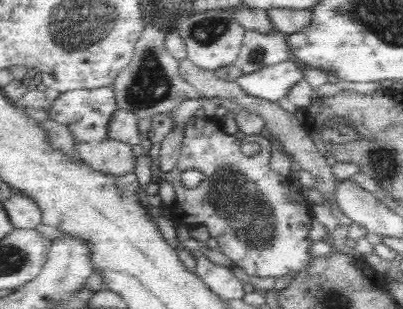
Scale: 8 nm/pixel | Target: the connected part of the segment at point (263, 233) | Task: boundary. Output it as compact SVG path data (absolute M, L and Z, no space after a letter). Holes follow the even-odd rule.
M169 114L154 116L151 120L151 131L148 139L151 141L149 155L151 159L150 170L154 177L159 177L165 182L171 183L176 191L176 201L171 209L170 219L176 225L186 224L191 227L204 225L210 237L218 241L218 251L224 253L237 267L241 267L250 277L283 277L293 273L305 271L314 257L311 256L311 244L309 239L309 227L313 221L307 201L298 191L293 191L287 175L275 172L270 166L271 142L268 138L255 135L253 141L260 145L257 157L245 156L241 152L242 139L234 135L223 133L219 123L201 120L195 116L188 122L183 135L180 156L175 167L170 172L164 172L159 167L159 154L161 141L173 131L173 118ZM188 169L196 169L203 172L204 181L195 189L188 189L182 185L181 173Z

